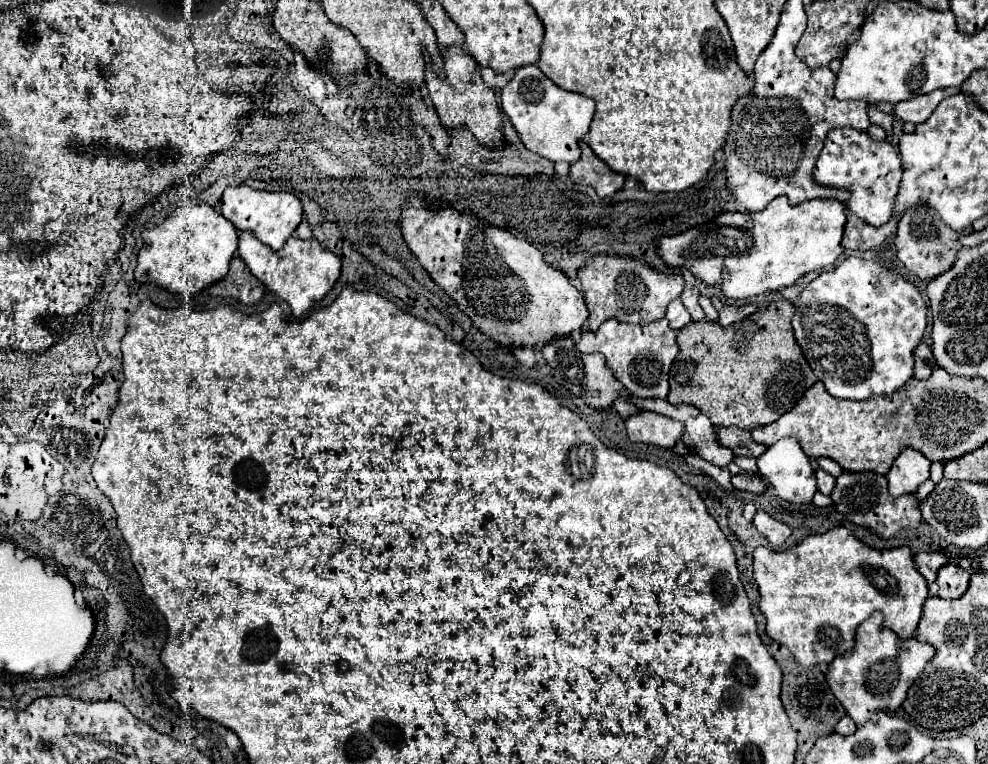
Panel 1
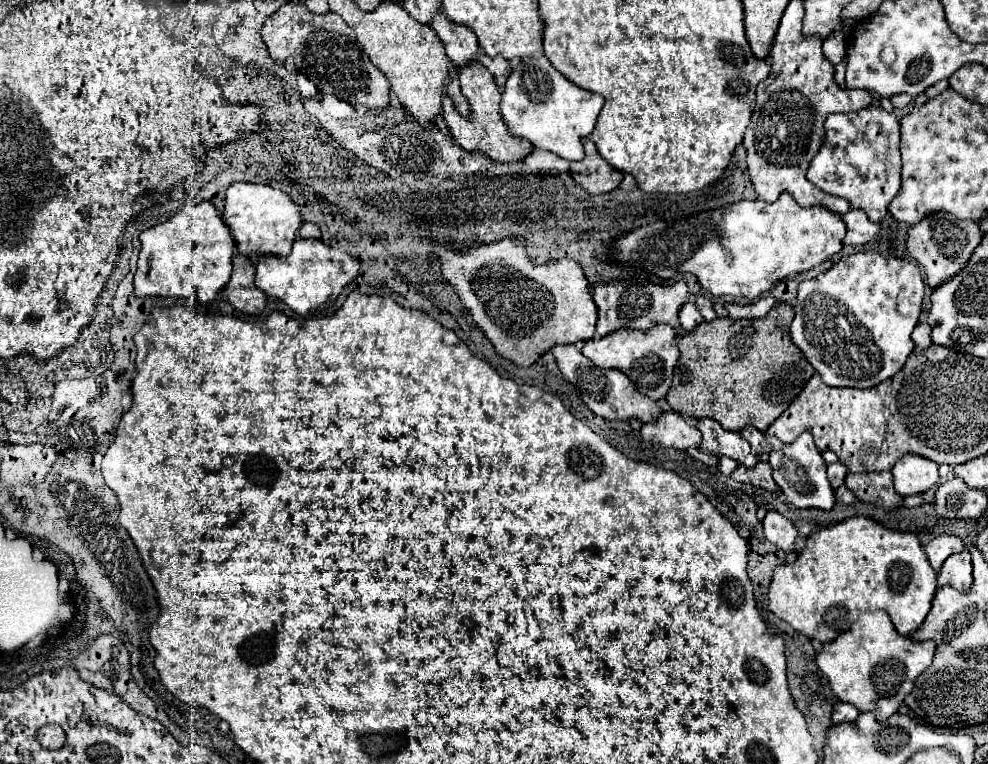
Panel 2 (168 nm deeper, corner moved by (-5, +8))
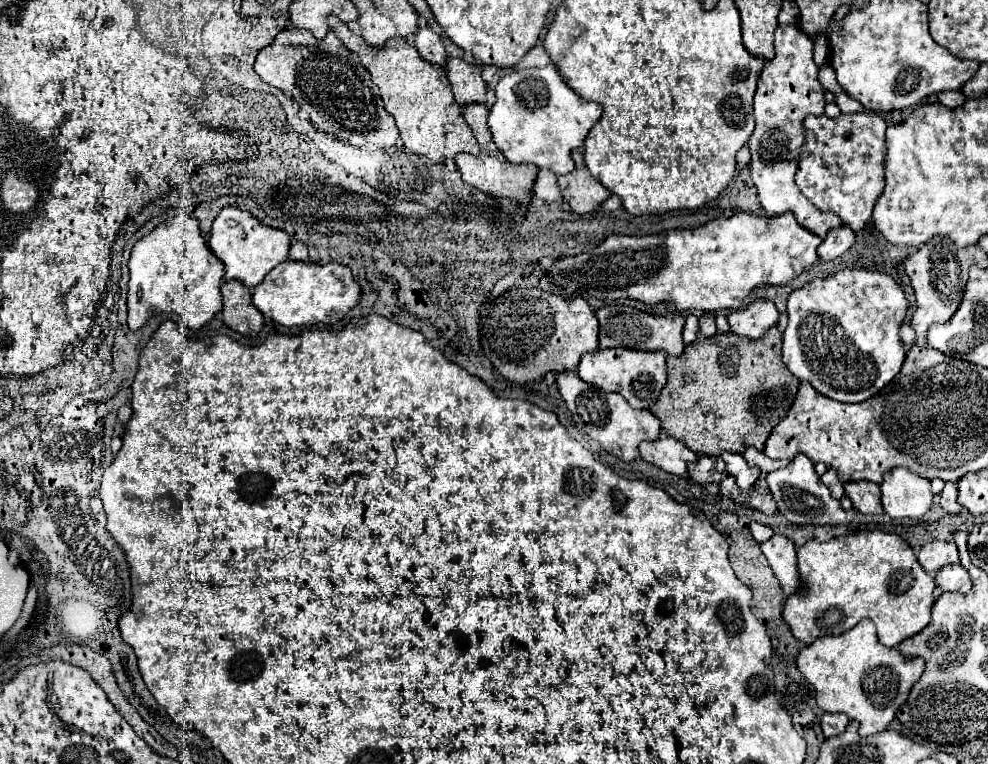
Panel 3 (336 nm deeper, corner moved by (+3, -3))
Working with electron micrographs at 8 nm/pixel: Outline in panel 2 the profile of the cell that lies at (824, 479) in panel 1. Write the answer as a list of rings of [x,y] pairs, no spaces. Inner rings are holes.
[[[831,463],[831,465],[827,465],[827,475],[829,475],[829,483],[837,489],[837,487],[843,485],[843,479],[847,475],[847,469],[841,463]]]

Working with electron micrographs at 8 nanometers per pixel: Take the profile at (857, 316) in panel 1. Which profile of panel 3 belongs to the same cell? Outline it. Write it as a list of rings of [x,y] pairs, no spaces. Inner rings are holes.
[[[839,270],[827,278],[815,278],[799,290],[793,290],[787,300],[789,324],[783,332],[783,362],[799,378],[809,382],[817,392],[837,402],[865,402],[889,384],[901,370],[905,348],[899,338],[899,328],[907,316],[909,302],[903,286],[883,272],[869,270]]]

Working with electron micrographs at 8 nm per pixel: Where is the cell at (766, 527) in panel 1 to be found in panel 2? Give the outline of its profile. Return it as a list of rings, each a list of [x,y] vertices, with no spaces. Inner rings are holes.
[[[769,511],[763,519],[763,533],[765,537],[777,545],[781,551],[795,551],[795,539],[797,539],[797,529],[795,525],[785,519],[781,513],[777,511]]]

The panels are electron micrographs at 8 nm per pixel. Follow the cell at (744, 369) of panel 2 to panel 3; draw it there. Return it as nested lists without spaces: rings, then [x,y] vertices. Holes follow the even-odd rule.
[[[777,326],[769,328],[767,334],[757,340],[733,332],[697,338],[693,344],[685,346],[681,356],[669,356],[667,368],[667,384],[651,412],[661,420],[661,428],[669,436],[683,440],[693,452],[703,452],[707,456],[719,456],[725,450],[743,454],[745,446],[763,450],[769,432],[787,416],[799,388],[799,378],[793,376],[781,360],[781,332]]]

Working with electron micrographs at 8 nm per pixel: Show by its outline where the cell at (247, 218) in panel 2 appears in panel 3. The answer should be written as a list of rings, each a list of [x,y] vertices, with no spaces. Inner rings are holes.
[[[235,204],[219,212],[209,234],[209,248],[225,264],[225,280],[241,280],[249,288],[261,284],[275,266],[287,260],[289,246],[291,238],[285,230],[265,226],[249,210],[243,210]]]

